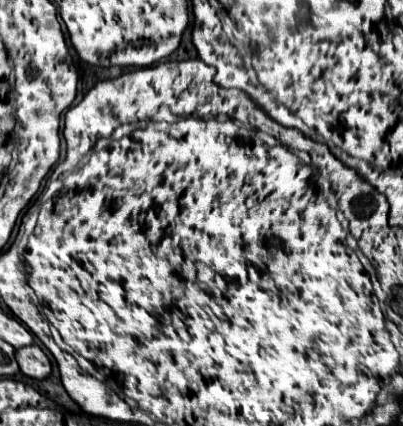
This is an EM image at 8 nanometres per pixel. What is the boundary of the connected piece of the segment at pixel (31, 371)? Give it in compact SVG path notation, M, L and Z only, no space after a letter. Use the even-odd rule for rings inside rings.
M28 345L22 349L16 349L16 361L20 365L20 371L26 377L46 379L50 375L50 361L38 345Z

